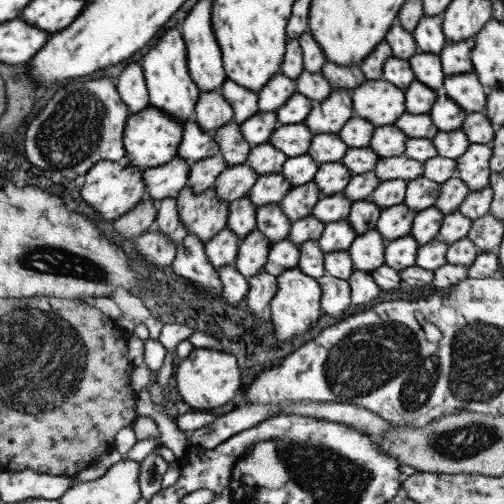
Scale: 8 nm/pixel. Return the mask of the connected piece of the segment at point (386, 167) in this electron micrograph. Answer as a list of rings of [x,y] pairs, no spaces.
[[[405,156],[378,158],[372,171],[381,182],[385,180],[403,180],[405,182],[421,177],[422,164]]]

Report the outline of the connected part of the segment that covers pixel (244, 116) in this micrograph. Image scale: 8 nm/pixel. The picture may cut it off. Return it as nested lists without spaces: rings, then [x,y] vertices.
[[[225,79],[225,82],[219,88],[221,96],[225,98],[225,102],[232,108],[232,120],[241,124],[248,120],[258,111],[257,93],[249,88],[243,88],[239,84],[235,84],[233,80]]]

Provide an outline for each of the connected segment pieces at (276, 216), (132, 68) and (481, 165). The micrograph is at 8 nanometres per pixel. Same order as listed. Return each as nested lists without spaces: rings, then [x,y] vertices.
[[[269,204],[257,209],[255,221],[255,229],[263,234],[269,245],[286,238],[290,229],[290,221],[280,212],[278,204]]]
[[[129,64],[117,78],[115,90],[119,92],[129,115],[137,114],[148,104],[148,94],[141,66]]]
[[[469,144],[456,160],[456,176],[471,192],[488,186],[490,145]]]

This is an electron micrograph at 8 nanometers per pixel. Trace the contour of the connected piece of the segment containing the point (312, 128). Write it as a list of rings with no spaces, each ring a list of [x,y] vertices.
[[[333,88],[325,100],[313,103],[305,117],[304,124],[311,135],[337,135],[339,129],[353,116],[350,92]]]

